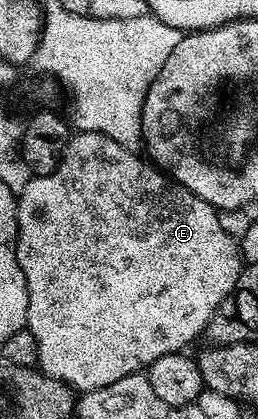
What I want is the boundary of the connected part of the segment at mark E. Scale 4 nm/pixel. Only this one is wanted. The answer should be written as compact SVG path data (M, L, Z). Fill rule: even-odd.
M82 131L69 138L60 164L49 175L37 175L18 193L16 200L16 256L18 265L26 277L28 294L28 321L26 329L34 333L38 341L39 370L68 384L77 392L93 391L110 385L127 375L135 375L152 366L158 357L183 352L187 343L198 340L204 334L204 326L214 317L218 305L234 289L242 270L241 244L232 240L224 228L221 212L211 207L202 197L190 193L171 174L160 170L155 162L147 163L137 152L126 149L118 141L93 131Z

